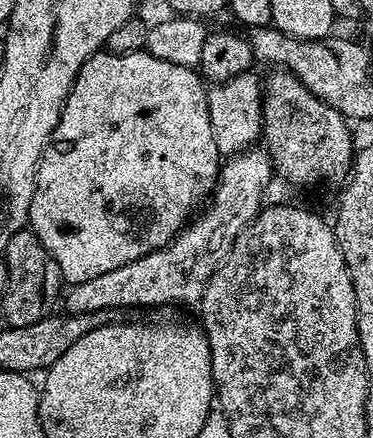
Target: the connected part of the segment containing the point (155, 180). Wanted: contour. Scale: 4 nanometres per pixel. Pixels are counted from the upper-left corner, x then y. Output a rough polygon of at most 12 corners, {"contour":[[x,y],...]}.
{"contour":[[82,64],[29,230],[76,286],[163,249],[220,154],[194,69]]}

